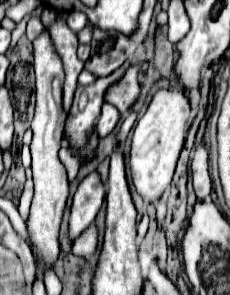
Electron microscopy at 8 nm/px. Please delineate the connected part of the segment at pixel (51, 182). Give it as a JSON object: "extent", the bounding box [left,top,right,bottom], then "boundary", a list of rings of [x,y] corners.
{"extent":[26,30,68,278],"boundary":[[[44,30],[34,40],[34,72],[36,72],[36,112],[34,120],[30,124],[32,130],[32,142],[30,142],[30,154],[32,154],[32,174],[34,174],[34,198],[30,206],[30,214],[26,220],[28,240],[32,244],[34,262],[36,262],[36,278],[44,278],[44,268],[52,268],[60,254],[60,222],[66,210],[68,200],[68,180],[66,180],[66,168],[58,158],[60,140],[64,134],[64,108],[62,108],[62,80],[64,70],[58,54],[54,52],[50,34]]]}

